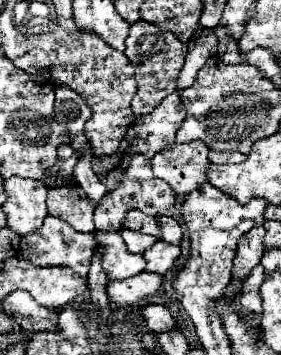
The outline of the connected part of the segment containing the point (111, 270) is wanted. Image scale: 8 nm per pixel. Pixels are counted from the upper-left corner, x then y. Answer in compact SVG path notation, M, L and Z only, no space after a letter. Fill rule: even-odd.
M95 232L95 238L99 244L103 244L103 270L111 280L131 278L145 270L145 258L141 254L127 252L127 246L119 232Z

